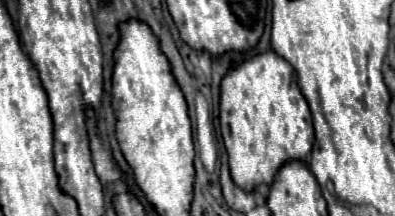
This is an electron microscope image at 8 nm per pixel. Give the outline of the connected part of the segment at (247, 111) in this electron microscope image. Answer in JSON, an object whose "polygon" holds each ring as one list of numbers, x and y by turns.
{"polygon":[[273,51,261,53,241,65,233,67,221,83,221,135,227,147,233,183,243,191,253,191,259,185,271,187,279,169,289,161,305,163,313,147,313,121,305,97,301,95,295,69]]}

